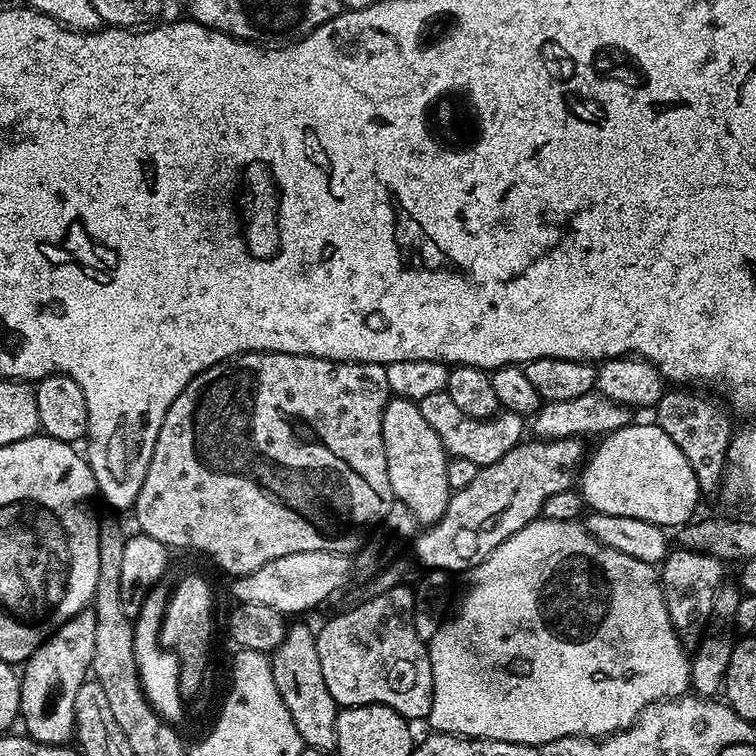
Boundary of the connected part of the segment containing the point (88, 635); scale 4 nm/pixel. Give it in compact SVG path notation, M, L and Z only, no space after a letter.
M92 606L71 616L57 628L22 665L20 672L20 720L23 731L40 744L67 745L76 730L74 698L89 679L94 658L95 610Z

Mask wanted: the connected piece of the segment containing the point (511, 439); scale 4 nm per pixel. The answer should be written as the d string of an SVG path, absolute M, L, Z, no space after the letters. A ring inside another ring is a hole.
M447 390L429 394L418 403L422 410L422 418L430 422L430 430L438 434L449 457L470 458L470 462L483 466L490 462L498 462L502 454L514 450L514 446L525 439L525 417L513 412L501 411L497 415L489 416L486 420L470 418L470 414L462 414L462 410L458 410L458 406L450 402L450 394Z

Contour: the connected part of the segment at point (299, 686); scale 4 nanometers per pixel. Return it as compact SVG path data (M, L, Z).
M292 624L281 644L271 653L270 659L274 686L278 686L278 694L282 694L282 702L286 702L286 710L290 710L290 718L294 718L294 727L303 738L305 747L333 751L337 744L338 705L334 698L330 698L330 690L326 690L326 681L322 679L316 632L304 624Z

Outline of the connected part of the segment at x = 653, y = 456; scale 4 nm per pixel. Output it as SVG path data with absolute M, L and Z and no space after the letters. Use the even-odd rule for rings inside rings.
M633 422L616 432L607 433L597 444L600 445L593 452L591 449L578 473L578 491L591 511L602 514L626 514L626 518L642 518L664 528L680 528L695 517L698 500L702 498L697 475L691 469L685 454L659 424Z

